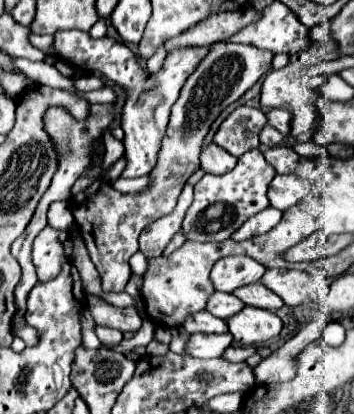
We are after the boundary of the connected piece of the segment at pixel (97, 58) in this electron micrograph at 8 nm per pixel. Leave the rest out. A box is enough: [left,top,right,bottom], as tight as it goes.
[56,31,208,179]

